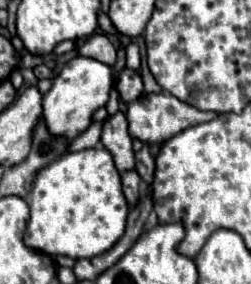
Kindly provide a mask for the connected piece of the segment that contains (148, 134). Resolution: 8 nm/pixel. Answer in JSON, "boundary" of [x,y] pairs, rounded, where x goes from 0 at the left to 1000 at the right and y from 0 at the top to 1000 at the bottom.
{"boundary":[[[641,324],[641,331],[570,331],[546,352],[530,352],[506,373],[506,430],[514,430],[514,472],[530,486],[554,486],[562,500],[586,507],[641,507],[673,486],[689,486],[689,472],[713,472],[721,458],[737,458],[737,444],[785,444],[785,430],[833,430],[849,423],[865,401],[857,394],[809,394],[785,387],[737,359],[721,359],[713,345],[697,345],[673,324]]]}

